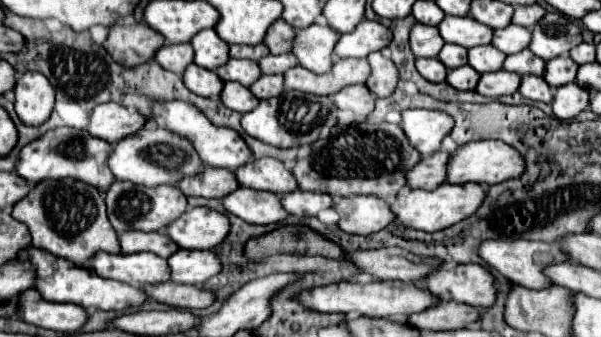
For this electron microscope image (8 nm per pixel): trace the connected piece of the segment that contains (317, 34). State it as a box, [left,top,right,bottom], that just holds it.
[292,24,340,74]

